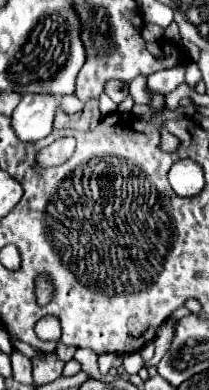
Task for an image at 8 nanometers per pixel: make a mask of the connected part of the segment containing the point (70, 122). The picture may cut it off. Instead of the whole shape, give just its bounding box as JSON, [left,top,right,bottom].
[54,100,102,130]

